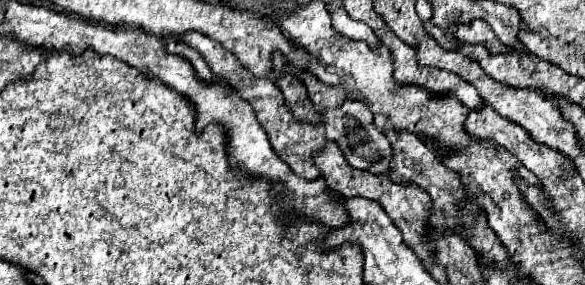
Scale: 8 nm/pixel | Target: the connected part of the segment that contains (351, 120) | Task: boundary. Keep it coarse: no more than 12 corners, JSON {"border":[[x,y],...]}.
{"border":[[300,76],[350,166],[388,174],[390,142],[362,102]]}

